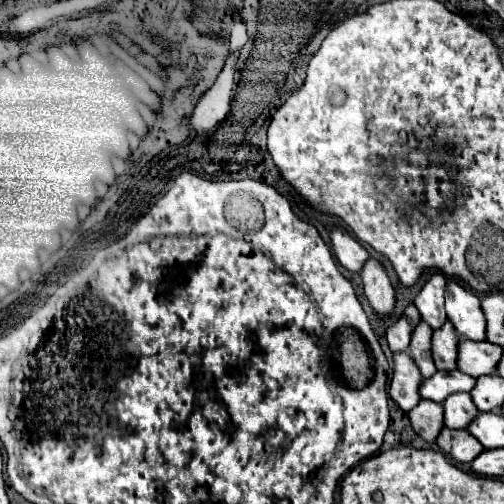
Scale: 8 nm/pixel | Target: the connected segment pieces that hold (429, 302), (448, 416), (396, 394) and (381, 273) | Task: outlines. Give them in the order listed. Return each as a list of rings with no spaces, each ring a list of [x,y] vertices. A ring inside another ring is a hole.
[[[436,271],[428,277],[428,281],[414,299],[414,305],[418,307],[422,321],[426,321],[432,329],[438,329],[446,321],[444,285],[446,285],[446,277]]]
[[[452,393],[442,403],[444,409],[444,425],[450,429],[466,429],[468,423],[478,415],[476,405],[472,405],[470,393]]]
[[[394,353],[394,373],[390,381],[390,397],[398,403],[402,411],[410,411],[418,405],[418,385],[422,383],[422,375],[412,361],[412,357],[404,353]]]
[[[368,259],[360,271],[364,293],[372,305],[372,309],[380,315],[386,317],[394,309],[394,287],[388,277],[386,267],[378,259]]]

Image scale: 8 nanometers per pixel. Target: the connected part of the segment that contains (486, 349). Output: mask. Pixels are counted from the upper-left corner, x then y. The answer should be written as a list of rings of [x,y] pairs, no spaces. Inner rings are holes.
[[[460,339],[456,365],[462,373],[468,373],[472,377],[492,375],[492,371],[496,369],[496,365],[500,361],[500,353],[502,353],[502,347],[492,345],[490,341],[480,343],[480,341]]]

